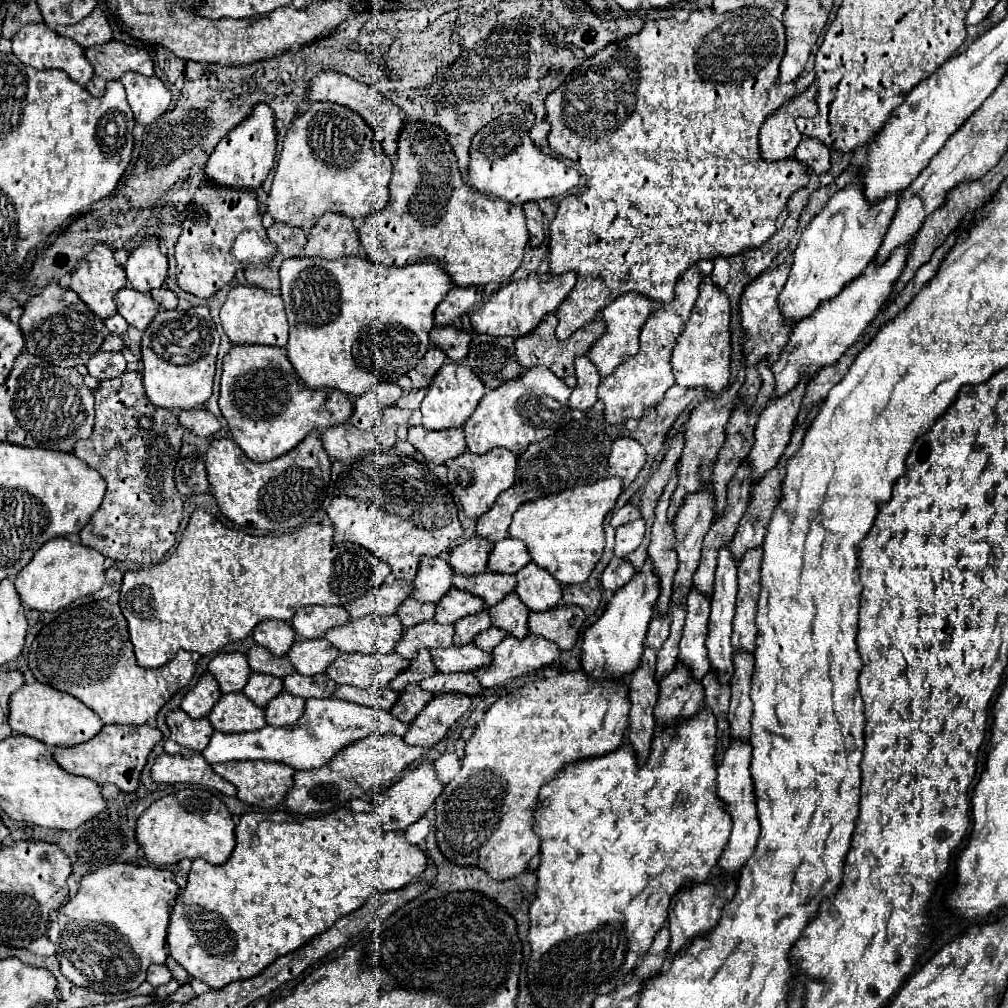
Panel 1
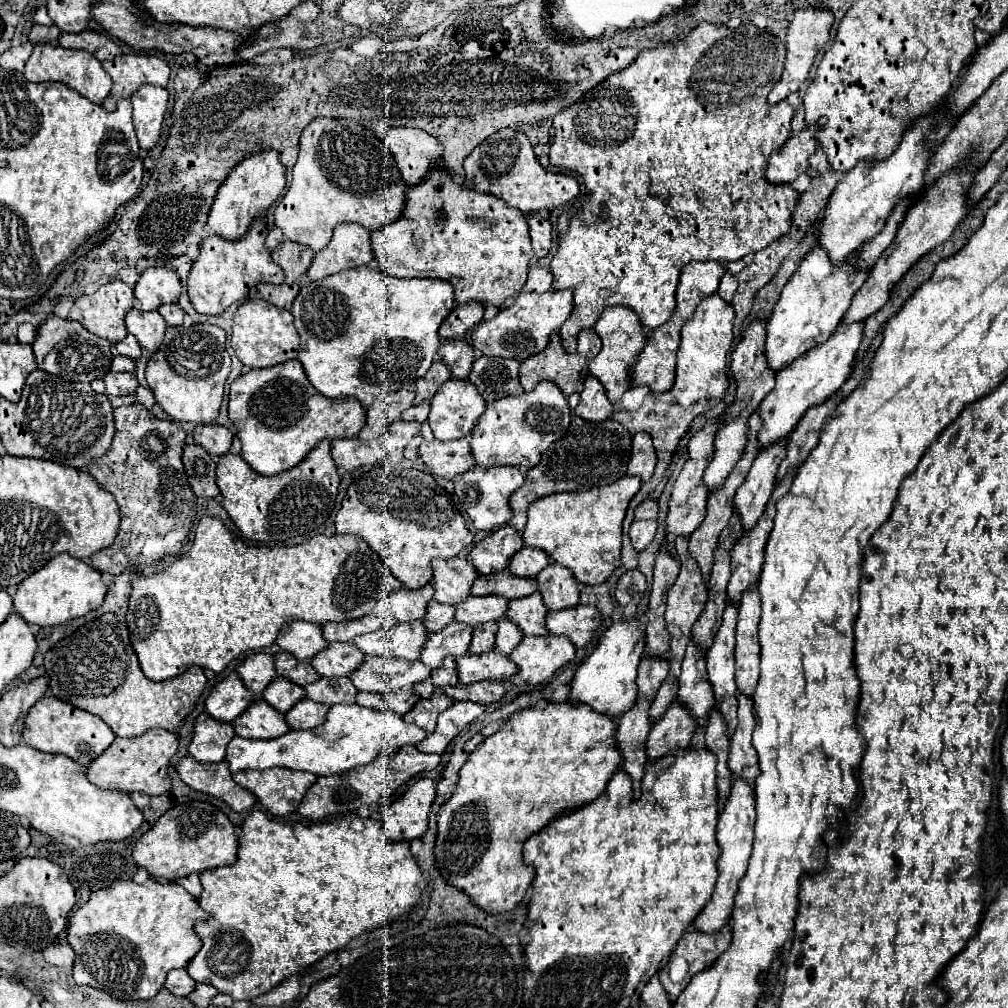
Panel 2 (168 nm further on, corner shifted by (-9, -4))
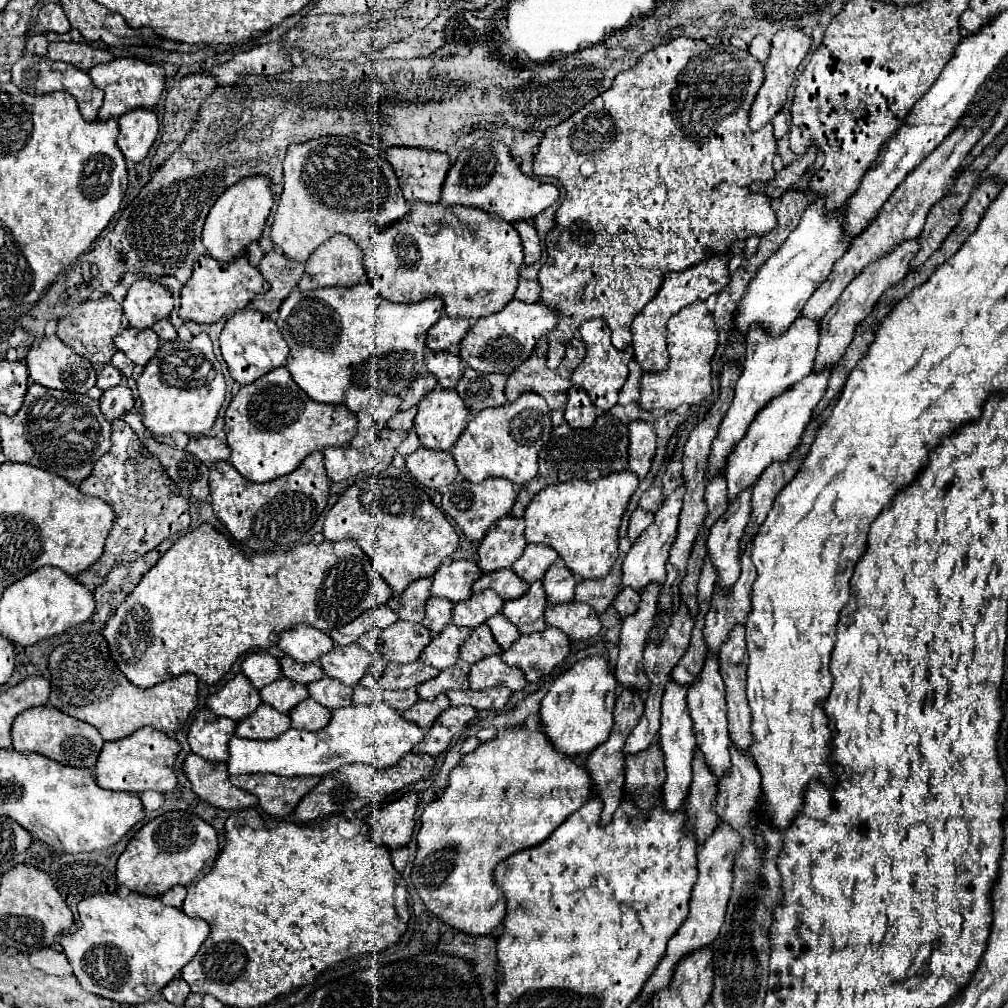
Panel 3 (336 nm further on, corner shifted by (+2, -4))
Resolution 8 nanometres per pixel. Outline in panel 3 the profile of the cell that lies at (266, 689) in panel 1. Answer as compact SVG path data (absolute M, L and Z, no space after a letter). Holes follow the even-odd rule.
M282 676L276 682L264 686L260 690L260 698L262 698L264 704L270 704L278 712L286 714L296 704L300 704L302 700L306 700L308 698L308 692L306 692L306 686L304 684L292 682L292 680L288 680L288 678Z

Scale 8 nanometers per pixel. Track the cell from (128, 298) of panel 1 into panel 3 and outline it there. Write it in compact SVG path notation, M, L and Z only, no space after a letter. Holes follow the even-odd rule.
M126 326L122 330L122 334L118 334L114 338L116 346L138 366L148 364L148 360L156 354L160 342L158 342L158 334L152 328L144 328L144 330L136 330L132 326Z

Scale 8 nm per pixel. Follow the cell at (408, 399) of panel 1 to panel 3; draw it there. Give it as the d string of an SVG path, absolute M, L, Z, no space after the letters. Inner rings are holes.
M412 406L412 408L408 408L408 410L400 410L400 412L396 412L390 420L388 420L388 428L396 428L396 430L406 430L406 432L410 432L412 428L414 428L414 416L417 414L417 407Z

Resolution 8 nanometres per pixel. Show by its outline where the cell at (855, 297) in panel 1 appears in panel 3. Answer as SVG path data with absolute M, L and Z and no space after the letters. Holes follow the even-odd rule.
M824 366L822 372L812 370L798 384L794 384L786 392L782 392L780 396L772 398L756 414L756 420L750 424L746 436L736 444L736 448L728 456L728 466L726 466L728 500L734 500L746 486L752 486L758 480L758 476L766 470L768 464L790 458L794 448L800 444L800 436L802 436L806 424L812 418L812 410L816 408L816 404L820 402L820 398L826 392L830 374L832 374L832 368L828 368L828 366Z

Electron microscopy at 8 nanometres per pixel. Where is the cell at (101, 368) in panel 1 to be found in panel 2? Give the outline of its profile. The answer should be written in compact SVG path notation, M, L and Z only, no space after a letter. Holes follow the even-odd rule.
M107 372L105 374L105 394L107 396L127 396L127 394L135 394L139 382L135 378L135 374L127 374L127 372Z

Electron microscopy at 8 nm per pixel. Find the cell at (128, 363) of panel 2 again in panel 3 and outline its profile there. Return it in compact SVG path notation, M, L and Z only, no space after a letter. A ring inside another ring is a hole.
M106 364L106 366L100 370L100 374L98 374L96 386L98 386L100 390L106 390L106 388L112 388L112 386L116 386L116 384L122 384L122 374L120 374L120 370L116 370L112 364Z

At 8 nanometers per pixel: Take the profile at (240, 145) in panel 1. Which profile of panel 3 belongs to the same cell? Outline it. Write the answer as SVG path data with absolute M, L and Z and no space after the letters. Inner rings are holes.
M262 174L246 176L240 182L236 182L232 188L226 188L224 194L212 206L212 210L208 212L204 222L202 242L208 254L216 260L226 260L226 262L236 258L244 248L248 248L252 240L260 238L272 204L274 204L274 198L272 198L268 176L262 176Z

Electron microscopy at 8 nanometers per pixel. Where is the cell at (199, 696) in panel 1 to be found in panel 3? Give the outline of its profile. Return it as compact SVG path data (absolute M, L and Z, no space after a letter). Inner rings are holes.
M238 674L236 678L226 682L218 692L206 698L206 708L210 712L236 722L250 716L258 708L258 704L258 690L252 688L252 684L242 674Z

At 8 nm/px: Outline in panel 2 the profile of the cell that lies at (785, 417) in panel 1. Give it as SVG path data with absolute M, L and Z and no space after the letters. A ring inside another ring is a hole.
M787 440L759 452L745 482L737 488L733 498L733 512L739 514L743 532L749 532L765 512L765 504L775 488L777 468L785 458L785 442Z

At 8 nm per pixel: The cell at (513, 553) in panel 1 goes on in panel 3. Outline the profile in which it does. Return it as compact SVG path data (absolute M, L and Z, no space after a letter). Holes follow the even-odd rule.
M526 544L522 556L512 564L512 570L526 582L542 580L544 572L558 560L554 548L544 544Z

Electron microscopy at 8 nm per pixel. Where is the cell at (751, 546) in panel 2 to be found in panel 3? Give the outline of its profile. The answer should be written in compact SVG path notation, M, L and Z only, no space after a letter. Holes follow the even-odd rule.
M746 542L742 554L742 574L732 588L720 588L718 584L714 586L710 610L706 614L704 640L708 644L708 650L716 654L720 650L720 644L724 644L724 640L728 638L734 624L746 622L746 616L750 612L750 590L756 580L756 568L752 564L750 554L752 542Z

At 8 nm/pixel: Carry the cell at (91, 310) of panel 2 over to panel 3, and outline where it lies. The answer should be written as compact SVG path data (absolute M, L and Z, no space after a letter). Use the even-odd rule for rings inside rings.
M104 294L98 300L86 300L86 302L82 302L80 310L72 310L68 316L60 318L58 320L56 336L60 340L64 340L64 344L68 344L76 352L80 352L82 356L88 356L88 360L92 360L92 364L106 364L106 362L110 362L112 354L116 352L114 336L120 334L122 328L124 328L122 314L124 312L122 312L120 302L116 302L110 294Z

